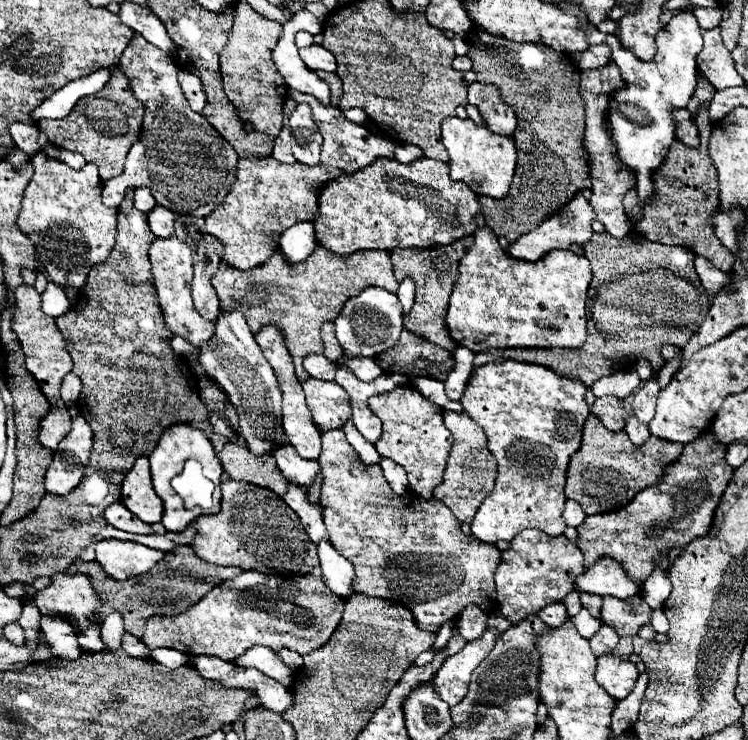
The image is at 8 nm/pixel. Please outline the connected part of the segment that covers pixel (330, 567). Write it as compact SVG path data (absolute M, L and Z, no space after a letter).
M323 541L317 545L321 569L323 569L323 581L327 587L331 587L333 593L337 593L343 599L349 599L353 591L353 579L355 579L355 569L353 565L331 547L329 541Z

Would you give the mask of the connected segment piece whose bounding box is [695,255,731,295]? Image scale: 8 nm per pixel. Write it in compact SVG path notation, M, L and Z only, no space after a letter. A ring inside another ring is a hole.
M695 255L695 271L709 295L715 295L723 285L727 285L727 281L731 281L729 275L723 275L709 259L703 259L701 255Z

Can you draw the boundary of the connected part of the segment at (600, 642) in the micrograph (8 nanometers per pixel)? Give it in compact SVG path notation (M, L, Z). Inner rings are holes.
M603 623L601 629L591 637L591 649L593 649L595 657L601 657L601 655L611 653L615 649L617 641L619 641L619 635L615 633L615 629Z

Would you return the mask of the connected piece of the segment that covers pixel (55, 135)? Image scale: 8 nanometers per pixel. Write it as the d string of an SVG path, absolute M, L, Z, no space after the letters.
M109 67L111 77L107 85L95 93L79 99L73 113L63 119L41 119L37 127L47 135L49 143L81 153L89 163L99 167L101 181L117 177L125 167L125 157L131 145L139 139L141 123L143 123L143 105L131 95L127 87L127 77L119 71L119 67Z

